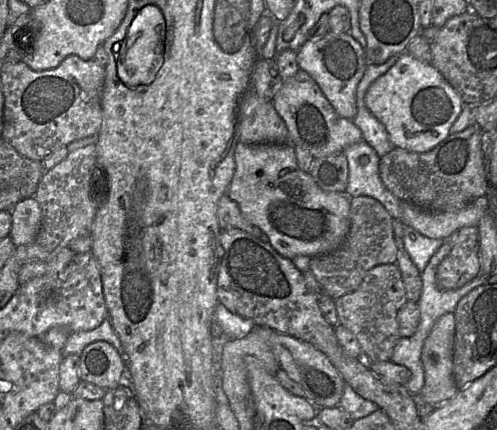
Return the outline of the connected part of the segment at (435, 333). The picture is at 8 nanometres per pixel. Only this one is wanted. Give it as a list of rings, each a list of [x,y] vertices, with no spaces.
[[[446,313],[426,338],[421,353],[425,383],[415,396],[416,403],[422,401],[437,407],[457,394],[453,375],[455,328],[455,313]]]

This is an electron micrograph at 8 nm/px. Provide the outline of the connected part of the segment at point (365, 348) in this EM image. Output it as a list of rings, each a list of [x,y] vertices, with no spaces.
[[[395,264],[375,266],[353,292],[335,299],[338,324],[349,329],[357,338],[367,363],[390,361],[399,341],[397,313],[408,301],[401,271]]]

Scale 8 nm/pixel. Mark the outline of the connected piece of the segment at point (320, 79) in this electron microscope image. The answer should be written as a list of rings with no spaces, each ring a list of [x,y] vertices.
[[[328,32],[319,39],[307,39],[296,56],[299,69],[308,73],[311,78],[317,83],[327,100],[330,102],[338,115],[343,118],[352,120],[356,115],[356,89],[362,79],[366,67],[368,65],[366,54],[363,46],[355,40],[350,33],[332,33]]]

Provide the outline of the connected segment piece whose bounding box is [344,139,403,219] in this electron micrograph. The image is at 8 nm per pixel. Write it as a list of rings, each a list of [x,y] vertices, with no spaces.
[[[363,139],[345,150],[348,162],[348,185],[350,197],[370,196],[378,200],[394,219],[401,219],[402,201],[387,189],[380,178],[380,157]]]

